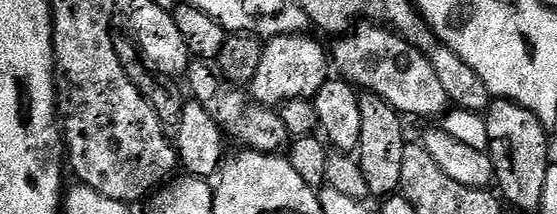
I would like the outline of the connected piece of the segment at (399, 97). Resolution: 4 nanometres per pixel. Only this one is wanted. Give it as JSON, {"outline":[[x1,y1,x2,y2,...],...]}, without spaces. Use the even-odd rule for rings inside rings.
{"outline":[[362,20,352,32,335,42,338,43,334,50,332,46,333,65,336,70,338,66,337,73,355,87,388,100,403,116,437,119,447,113,451,101,444,92,444,84,440,84,440,76,436,76,436,68,432,68,428,59,397,30,373,20]]}

